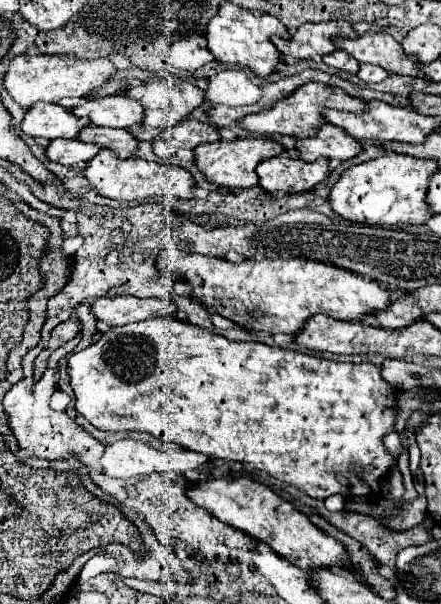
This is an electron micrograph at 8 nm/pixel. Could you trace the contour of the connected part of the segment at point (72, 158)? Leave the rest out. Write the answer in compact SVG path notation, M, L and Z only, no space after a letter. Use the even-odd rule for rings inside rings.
M55 139L47 147L47 157L51 161L57 161L61 165L77 165L77 163L87 163L101 151L99 145L83 143L79 139L67 141L67 139Z

